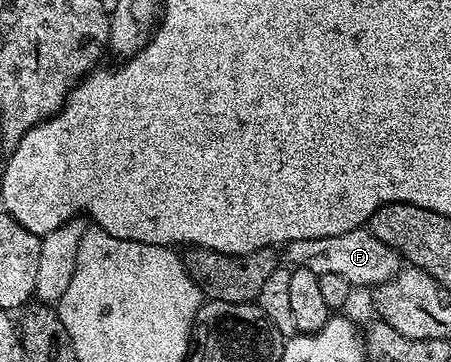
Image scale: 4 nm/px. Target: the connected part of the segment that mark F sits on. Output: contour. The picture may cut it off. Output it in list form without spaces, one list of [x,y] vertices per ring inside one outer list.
[[[368,228],[344,232],[340,236],[320,236],[316,240],[292,240],[291,242],[285,243],[284,258],[285,261],[287,258],[291,262],[289,265],[294,268],[306,266],[308,272],[344,276],[344,280],[348,280],[351,287],[354,288],[358,288],[358,286],[377,288],[380,284],[384,284],[390,280],[392,276],[396,276],[404,266],[402,255],[397,254],[388,244],[384,244],[384,240],[376,240],[376,236],[372,236],[372,232]]]

